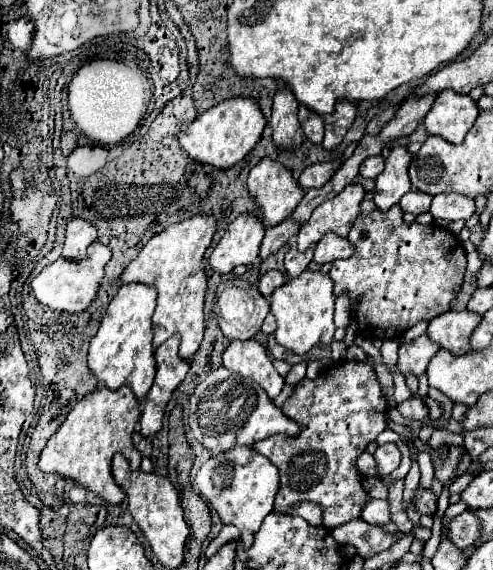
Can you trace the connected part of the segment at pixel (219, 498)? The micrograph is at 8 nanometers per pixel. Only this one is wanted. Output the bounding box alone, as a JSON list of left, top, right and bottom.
[196,447,278,547]

